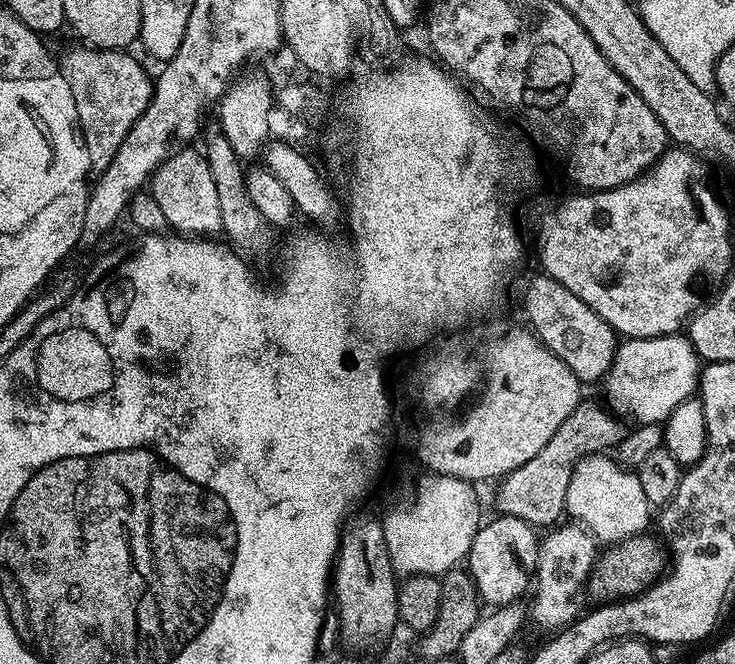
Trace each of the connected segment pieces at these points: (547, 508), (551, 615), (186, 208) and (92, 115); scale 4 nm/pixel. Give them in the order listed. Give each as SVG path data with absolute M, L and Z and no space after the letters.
M588 399L581 402L570 418L558 426L558 434L554 434L554 438L550 438L550 442L546 442L546 446L542 446L542 450L530 458L530 462L518 466L518 470L499 481L495 510L499 515L522 518L537 530L555 525L561 519L559 516L565 515L567 487L581 457L604 454L615 449L626 431L625 421L609 411L603 403L600 404Z
M567 523L553 527L547 533L549 536L540 540L540 558L534 573L534 588L537 588L537 592L532 600L532 608L530 604L530 618L531 621L533 618L536 625L546 629L546 632L567 627L577 619L581 608L576 595L585 591L588 575L592 573L598 559L598 544L588 529L581 523Z
M192 146L177 150L152 173L150 177L150 193L162 208L168 220L168 228L189 238L212 238L222 229L222 206L218 206L218 186L214 186L214 174L210 174L207 162L199 151Z
M91 46L79 47L72 48L64 57L59 57L58 63L60 74L66 78L70 86L70 94L74 98L76 123L88 155L88 167L93 173L99 174L106 170L106 166L110 166L110 158L114 158L118 146L122 146L122 138L126 138L130 126L134 126L134 122L152 101L154 80L151 75L148 77L147 70L131 56L131 51Z

